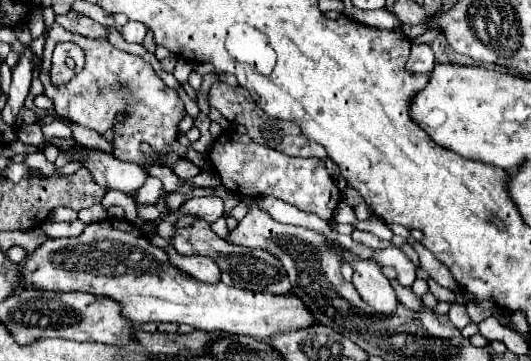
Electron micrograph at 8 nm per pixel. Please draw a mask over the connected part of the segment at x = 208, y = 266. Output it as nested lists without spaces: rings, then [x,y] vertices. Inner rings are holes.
[[[165,246],[165,252],[177,270],[193,276],[195,280],[205,284],[215,284],[221,280],[221,270],[207,256],[183,256],[173,246]]]

